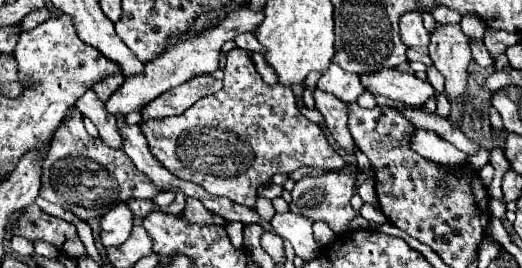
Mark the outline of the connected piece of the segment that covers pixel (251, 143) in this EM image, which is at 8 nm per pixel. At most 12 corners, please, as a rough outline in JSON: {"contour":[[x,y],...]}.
{"contour":[[239,47],[221,91],[147,121],[151,155],[255,205],[299,167],[345,167],[291,87]]}

